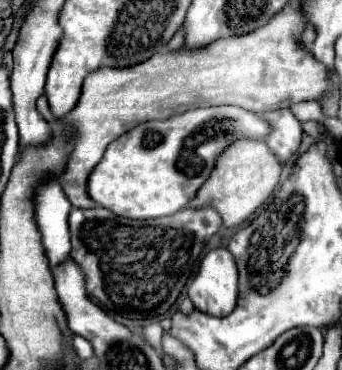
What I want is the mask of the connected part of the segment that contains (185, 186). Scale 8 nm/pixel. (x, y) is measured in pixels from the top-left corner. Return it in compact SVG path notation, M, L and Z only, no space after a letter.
M219 105L219 107L187 111L187 113L179 113L177 117L179 119L145 121L135 129L131 129L129 133L121 135L117 141L113 141L107 147L101 163L89 175L87 191L91 199L101 207L113 211L115 215L129 217L129 219L155 219L155 217L173 215L197 195L201 185L209 179L211 169L215 169L215 161L231 143L239 139L265 141L267 133L271 133L271 127L257 113L239 109L235 105Z

